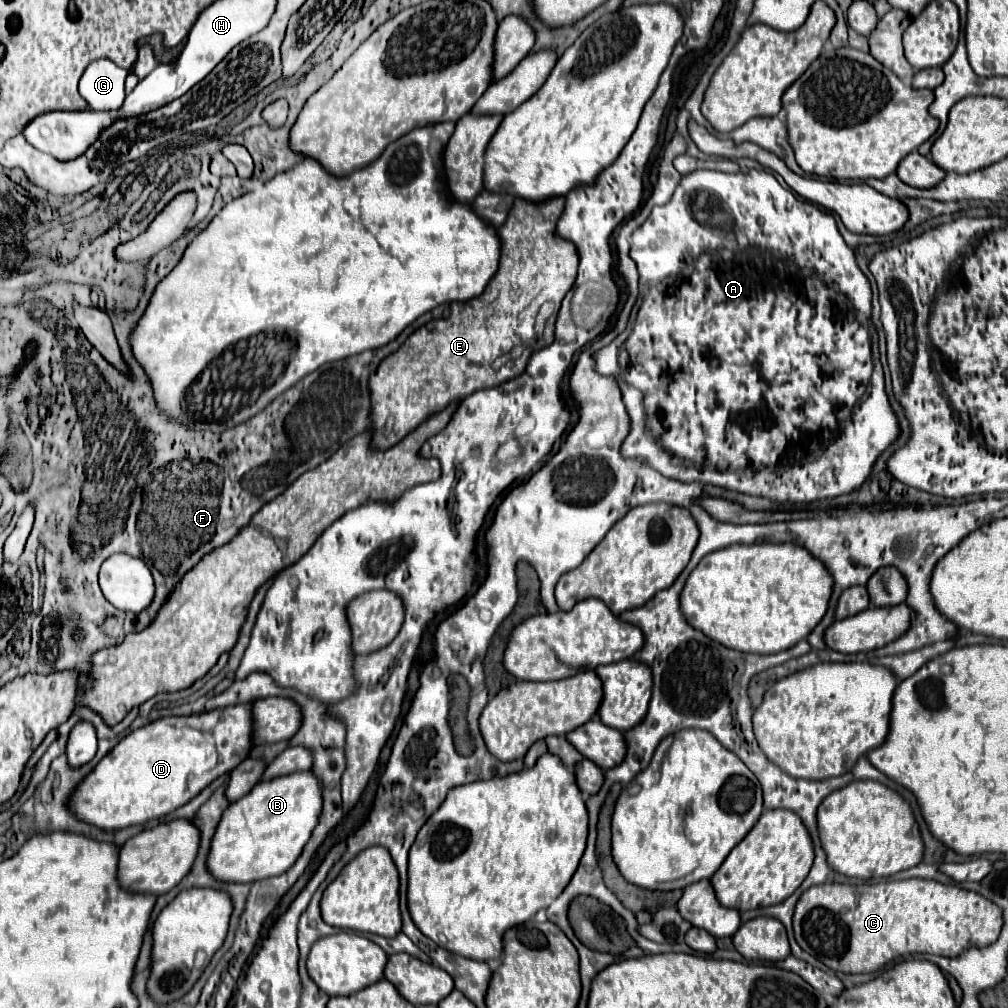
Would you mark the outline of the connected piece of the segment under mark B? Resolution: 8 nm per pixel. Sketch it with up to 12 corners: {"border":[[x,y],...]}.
{"border":[[309,770],[229,804],[207,870],[247,884],[283,874],[321,814]]}

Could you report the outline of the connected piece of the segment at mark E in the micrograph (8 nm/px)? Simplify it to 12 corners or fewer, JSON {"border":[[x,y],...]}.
{"border":[[565,198],[515,200],[481,296],[369,376],[373,450],[521,376],[573,288]]}

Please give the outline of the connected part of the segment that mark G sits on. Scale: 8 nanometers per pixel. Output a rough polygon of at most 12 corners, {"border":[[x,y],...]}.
{"border":[[95,60],[79,80],[93,110],[115,110],[131,70]]}

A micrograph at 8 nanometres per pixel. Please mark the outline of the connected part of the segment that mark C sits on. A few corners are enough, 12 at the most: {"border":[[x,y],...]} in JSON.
{"border":[[909,878],[819,884],[797,944],[835,972],[989,946],[1001,908]]}

